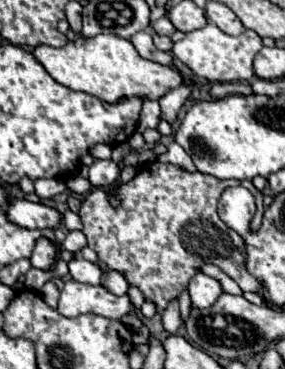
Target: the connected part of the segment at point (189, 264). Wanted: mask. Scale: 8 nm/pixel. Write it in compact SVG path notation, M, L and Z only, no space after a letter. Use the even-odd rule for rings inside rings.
M152 161L144 165L136 177L118 185L122 205L114 209L108 203L104 189L94 189L80 207L82 233L88 239L88 247L98 255L98 267L104 277L110 271L124 275L130 287L138 287L146 301L156 305L156 313L162 315L172 299L178 299L194 273L206 263L220 267L232 277L242 291L260 291L260 283L246 269L246 243L230 229L216 213L218 199L224 189L232 185L246 187L258 205L256 217L264 215L262 193L252 181L218 181L204 173L190 173L172 163Z

